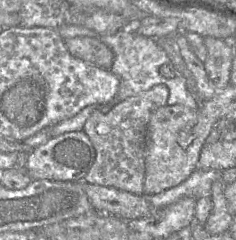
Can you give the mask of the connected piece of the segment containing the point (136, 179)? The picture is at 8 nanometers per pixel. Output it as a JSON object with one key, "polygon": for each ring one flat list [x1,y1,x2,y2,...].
{"polygon":[[161,84,126,98,113,106,107,114,93,111,83,128,95,150,94,163,84,178,86,183,144,195,147,125,151,114,167,105,168,96,168,88]]}

